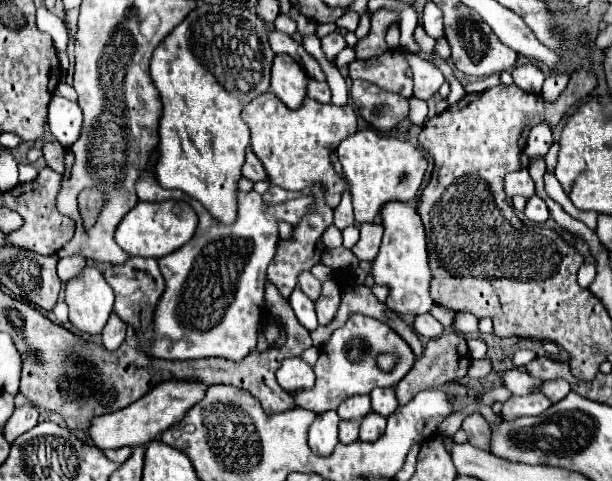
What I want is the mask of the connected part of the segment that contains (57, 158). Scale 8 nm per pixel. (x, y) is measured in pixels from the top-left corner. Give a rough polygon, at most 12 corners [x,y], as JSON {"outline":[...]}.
{"outline":[[45,141],[47,165],[63,173],[65,147],[57,141]]}

